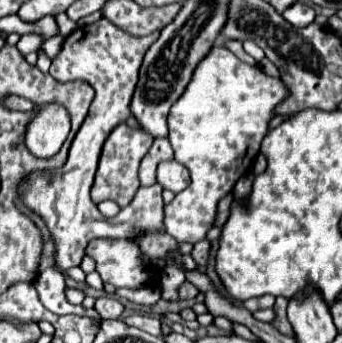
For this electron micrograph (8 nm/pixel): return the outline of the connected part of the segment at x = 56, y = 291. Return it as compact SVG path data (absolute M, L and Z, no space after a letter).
M101 18L93 24L81 26L73 30L59 52L59 56L53 60L49 73L57 81L65 83L76 80L79 77L85 82L89 82L95 91L95 98L90 105L89 114L77 132L71 148L69 148L69 158L67 164L61 168L53 170L35 170L33 174L25 176L19 182L19 198L43 218L45 226L53 234L53 244L55 244L55 264L57 268L43 270L37 274L33 280L33 286L39 294L41 304L51 310L53 314L79 314L79 316L89 316L95 318L96 310L83 310L83 306L73 306L67 302L65 296L65 276L63 272L67 268L79 266L81 258L85 256L85 246L93 238L125 238L129 240L133 234L147 232L147 230L163 230L163 198L161 192L163 188L159 184L153 186L141 186L133 198L133 202L123 208L117 216L105 218L97 204L91 200L91 186L93 186L93 176L97 170L97 160L101 146L109 132L125 122L129 114L129 98L133 98L133 90L137 84L137 72L141 66L141 60L145 56L145 50L159 38L159 32L153 32L149 36L137 38L115 24L111 24L107 18Z

